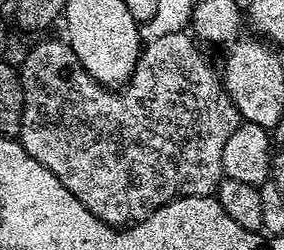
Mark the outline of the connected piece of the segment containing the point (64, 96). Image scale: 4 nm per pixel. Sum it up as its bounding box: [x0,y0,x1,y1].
[18,31,242,229]

